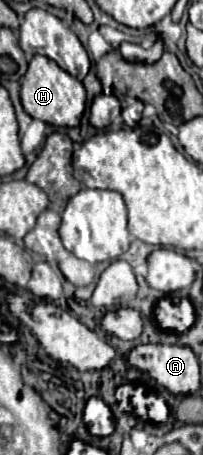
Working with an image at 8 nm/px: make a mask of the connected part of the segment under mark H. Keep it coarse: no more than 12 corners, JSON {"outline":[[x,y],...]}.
{"outline":[[35,54],[21,82],[31,118],[79,124],[85,88]]}

